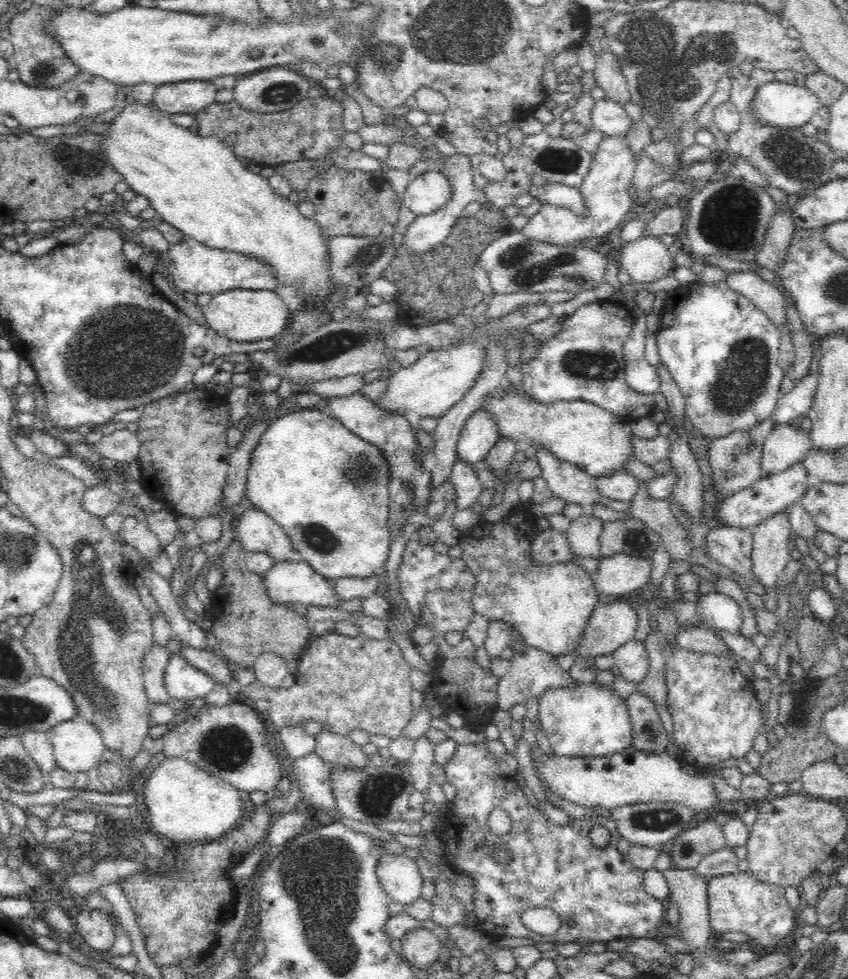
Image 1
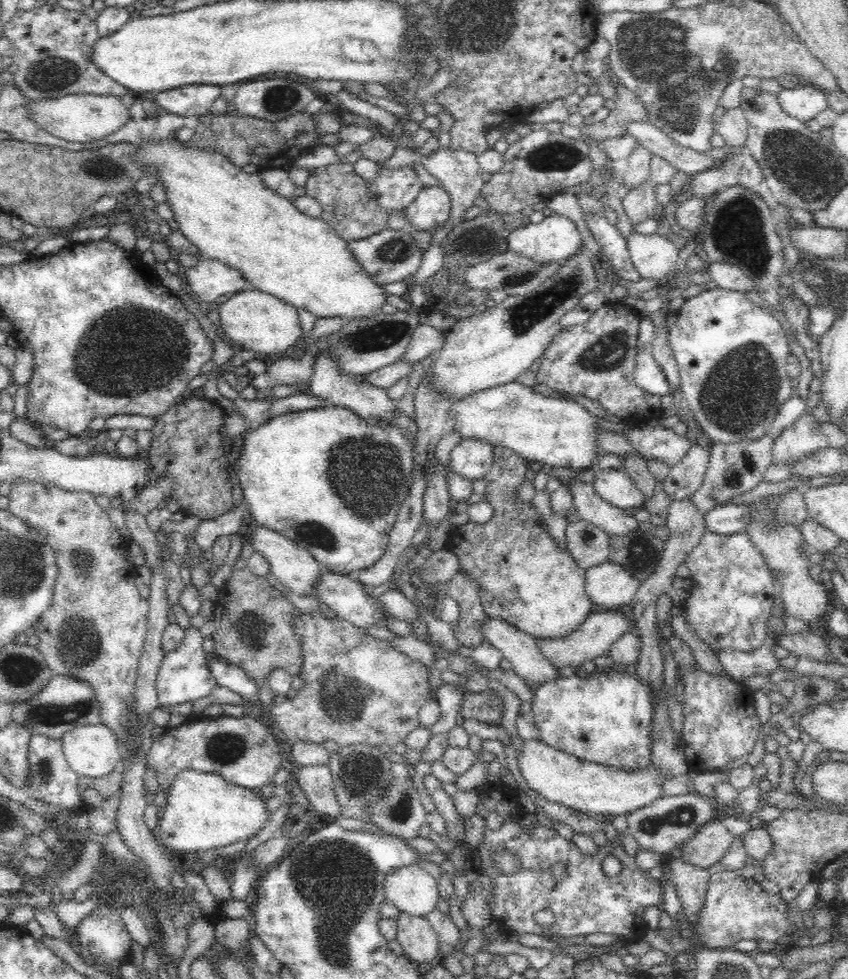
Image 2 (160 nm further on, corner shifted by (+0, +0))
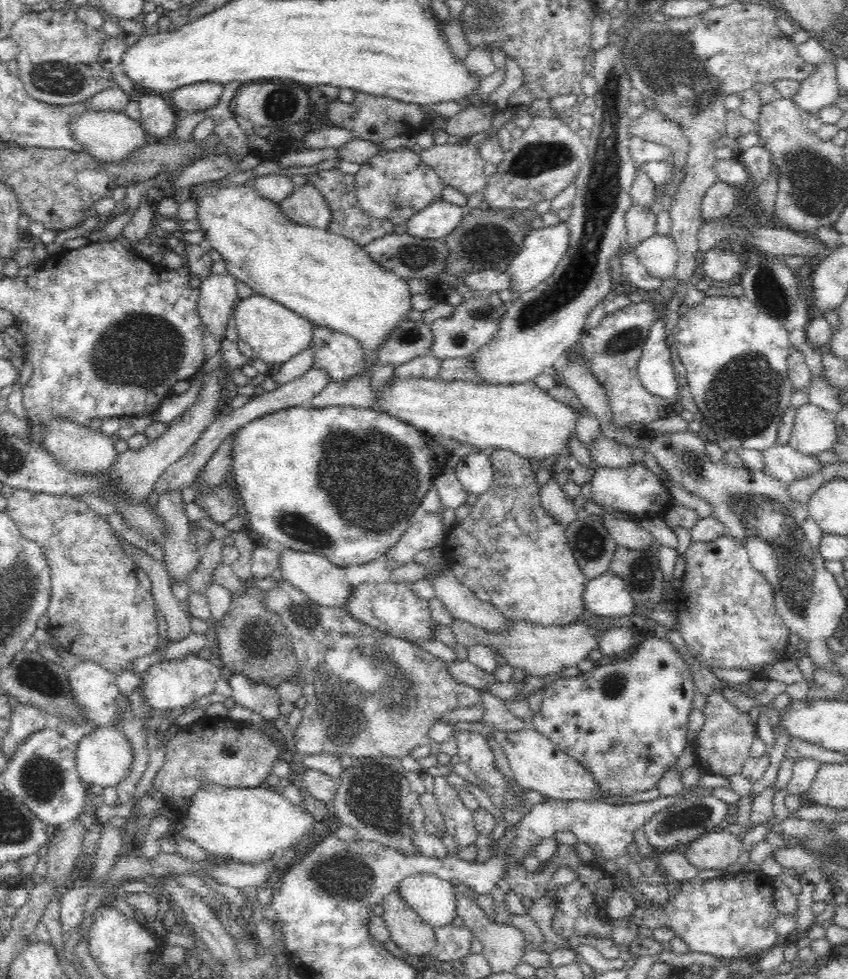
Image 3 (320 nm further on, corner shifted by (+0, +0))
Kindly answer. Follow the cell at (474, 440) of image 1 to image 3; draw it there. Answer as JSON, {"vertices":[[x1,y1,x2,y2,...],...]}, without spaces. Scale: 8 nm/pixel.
{"vertices":[[483,450,470,453,457,463,455,469,467,494,475,494,478,498,491,487,494,469,492,469,488,456,489,452]]}

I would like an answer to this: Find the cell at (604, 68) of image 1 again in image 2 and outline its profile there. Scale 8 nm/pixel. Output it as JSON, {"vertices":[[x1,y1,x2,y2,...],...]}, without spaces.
{"vertices":[[620,85,617,90,616,108,609,112,609,116,602,122,580,128,583,134,590,135,597,142,621,137,630,124,650,122,648,111,628,88]]}

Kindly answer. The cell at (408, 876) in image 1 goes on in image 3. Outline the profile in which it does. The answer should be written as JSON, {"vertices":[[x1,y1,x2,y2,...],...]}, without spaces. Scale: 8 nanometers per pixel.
{"vertices":[[436,875,410,876,397,887,400,896,434,930,452,924,456,918,456,892,452,883]]}

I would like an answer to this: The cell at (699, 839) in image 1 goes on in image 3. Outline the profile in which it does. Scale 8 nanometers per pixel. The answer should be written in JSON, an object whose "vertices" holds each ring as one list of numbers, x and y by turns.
{"vertices":[[717,829,689,843,684,854,698,871,726,870,737,863,743,851,738,836]]}

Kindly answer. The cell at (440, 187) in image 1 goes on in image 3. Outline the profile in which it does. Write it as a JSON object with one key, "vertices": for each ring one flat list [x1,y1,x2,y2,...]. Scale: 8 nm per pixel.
{"vertices":[[434,201,407,220,407,234,419,240,444,240,461,223,466,211,449,201]]}

